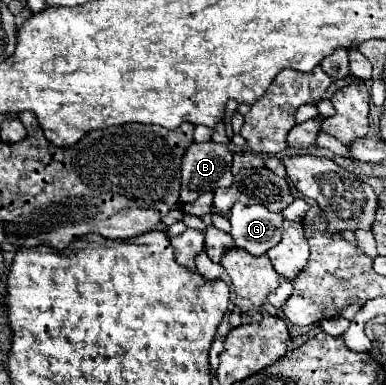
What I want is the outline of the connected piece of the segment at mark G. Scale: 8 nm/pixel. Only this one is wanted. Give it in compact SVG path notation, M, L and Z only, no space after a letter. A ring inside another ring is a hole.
M235 202L229 212L231 236L235 238L235 244L255 256L265 254L281 240L283 220L281 212L271 212L261 204L245 206Z

